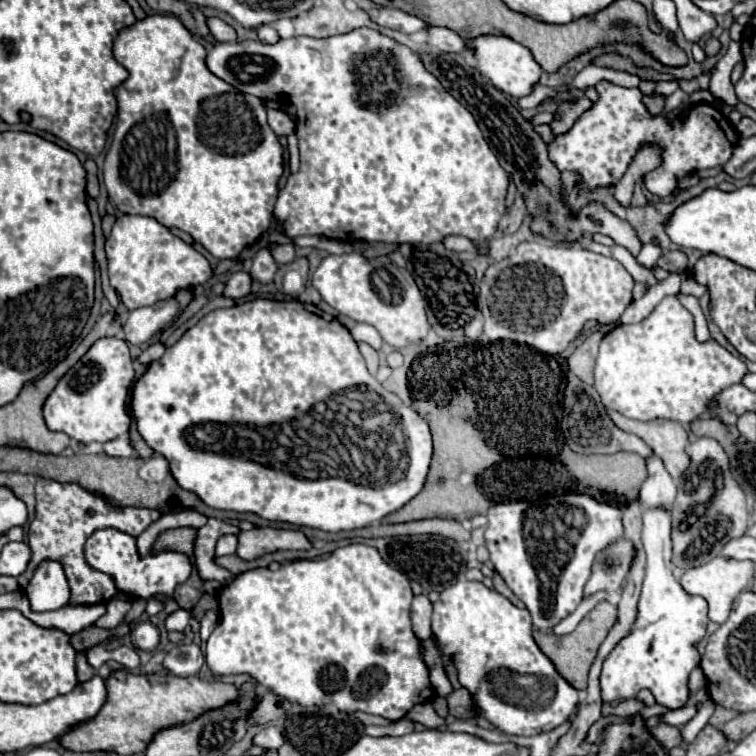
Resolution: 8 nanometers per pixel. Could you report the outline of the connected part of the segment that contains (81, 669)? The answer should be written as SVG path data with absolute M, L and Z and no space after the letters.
M77 654L77 678L79 678L79 682L89 680L93 674L95 674L95 670L87 664L85 656L83 654Z

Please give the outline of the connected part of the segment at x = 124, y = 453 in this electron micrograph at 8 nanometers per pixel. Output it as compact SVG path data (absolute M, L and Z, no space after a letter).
M119 436L115 440L109 440L103 444L103 454L107 456L115 456L115 458L129 458L135 456L135 450L129 444L129 436Z

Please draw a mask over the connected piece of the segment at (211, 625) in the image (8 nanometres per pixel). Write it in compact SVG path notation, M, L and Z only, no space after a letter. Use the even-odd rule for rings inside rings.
M215 610L205 612L205 616L201 618L201 640L205 644L205 640L211 636L211 630L215 630L215 626L219 624L219 616Z

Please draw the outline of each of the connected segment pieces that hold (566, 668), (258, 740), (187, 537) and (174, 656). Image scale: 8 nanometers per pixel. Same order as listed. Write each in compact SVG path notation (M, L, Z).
M601 602L579 622L579 626L571 634L555 636L555 634L543 634L539 630L533 630L533 638L535 638L537 646L543 650L543 654L555 664L559 674L577 690L585 690L587 688L587 672L597 656L601 642L605 640L605 636L615 620L617 620L617 608L611 602Z
M267 726L259 734L255 734L253 744L263 748L279 748L283 744L283 734L275 726Z
M173 528L159 534L153 550L175 550L185 552L193 560L193 546L195 546L195 528Z
M177 644L165 656L165 668L175 676L195 676L205 664L203 650L197 644Z

